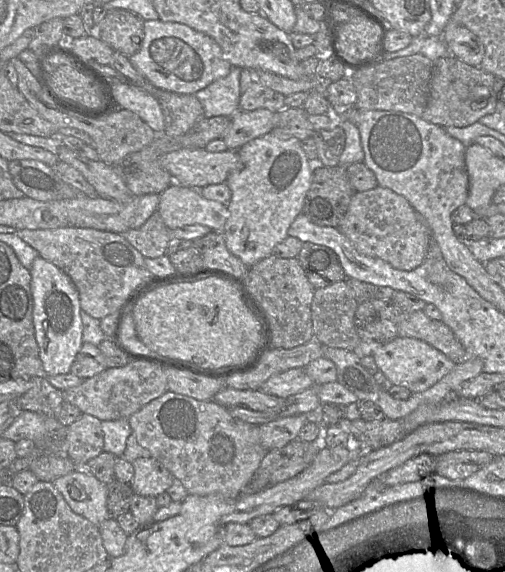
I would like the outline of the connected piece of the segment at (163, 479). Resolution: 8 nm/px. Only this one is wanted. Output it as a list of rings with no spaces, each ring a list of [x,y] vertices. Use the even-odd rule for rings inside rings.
[[[153,457],[137,458],[132,465],[134,476],[130,486],[136,495],[157,497],[174,482],[174,476]]]

